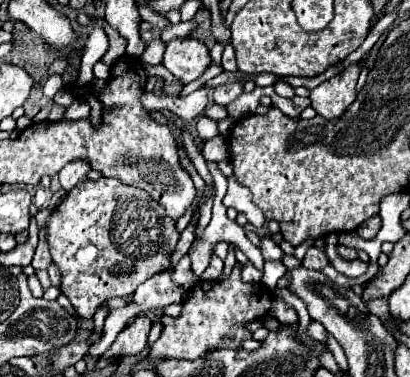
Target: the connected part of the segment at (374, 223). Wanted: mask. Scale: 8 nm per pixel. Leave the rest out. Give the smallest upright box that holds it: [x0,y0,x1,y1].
[356,215,382,239]

